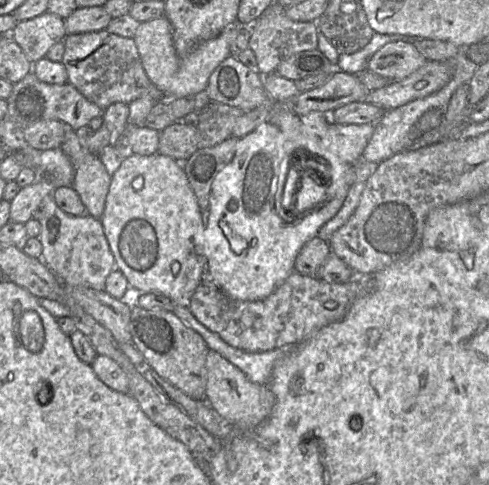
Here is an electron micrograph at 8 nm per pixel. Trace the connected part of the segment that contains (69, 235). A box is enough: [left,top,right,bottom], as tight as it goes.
[39,193,115,290]

